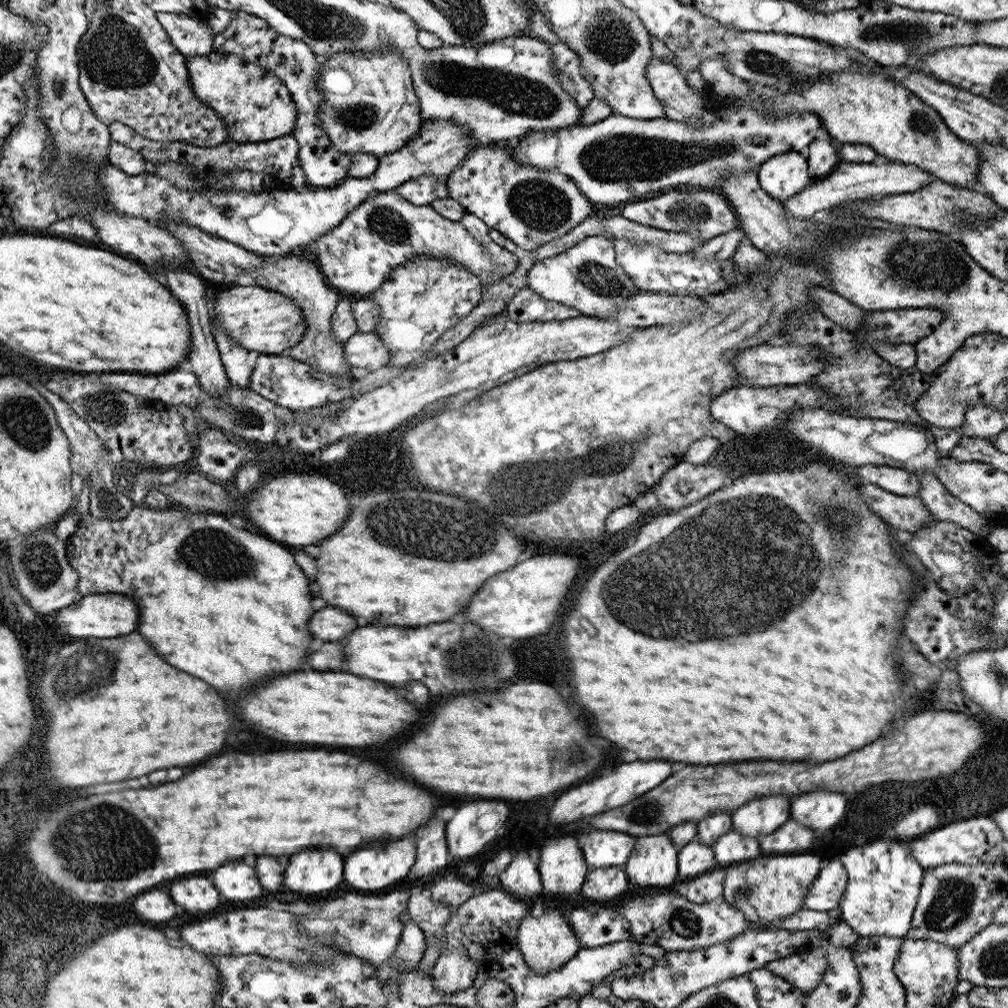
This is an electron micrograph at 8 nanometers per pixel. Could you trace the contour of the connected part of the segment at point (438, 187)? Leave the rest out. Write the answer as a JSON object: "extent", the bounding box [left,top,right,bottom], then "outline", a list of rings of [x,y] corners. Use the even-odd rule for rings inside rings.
{"extent":[396,174,449,206],"outline":[[[429,174],[408,179],[396,188],[396,192],[400,193],[400,196],[408,202],[418,206],[430,205],[438,198],[449,196],[447,183]]]}

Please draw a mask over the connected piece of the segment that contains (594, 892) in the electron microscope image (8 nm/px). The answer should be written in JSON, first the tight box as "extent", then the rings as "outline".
{"extent":[583,866,630,904],"outline":[[[623,866],[590,869],[583,882],[583,896],[594,904],[609,904],[613,898],[630,889],[628,875]]]}

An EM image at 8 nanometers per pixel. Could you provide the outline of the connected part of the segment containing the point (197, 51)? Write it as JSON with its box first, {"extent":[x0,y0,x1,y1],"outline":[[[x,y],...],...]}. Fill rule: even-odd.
{"extent":[163,13,214,57],"outline":[[[167,13],[163,17],[171,41],[187,57],[205,55],[214,50],[214,32],[206,15]]]}

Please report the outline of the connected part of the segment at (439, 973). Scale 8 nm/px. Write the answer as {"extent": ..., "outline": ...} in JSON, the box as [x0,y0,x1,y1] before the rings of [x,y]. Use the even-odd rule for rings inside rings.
{"extent":[431,948,483,995],"outline":[[[448,948],[431,968],[434,990],[450,995],[470,988],[480,965],[483,963],[472,960],[463,948]]]}

